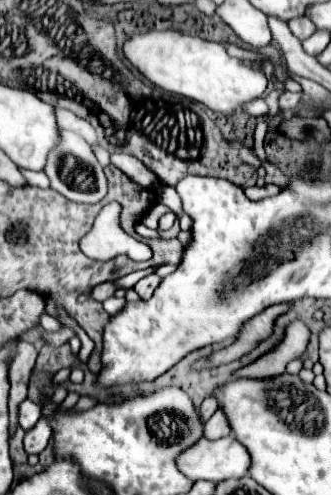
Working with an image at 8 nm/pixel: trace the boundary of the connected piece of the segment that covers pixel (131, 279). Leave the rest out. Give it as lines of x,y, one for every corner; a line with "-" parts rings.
153,265
153,267
143,269
143,271
133,271
133,273
125,275
125,277
121,277
121,279
117,279
115,283
117,283
119,287
123,287
123,289
131,289
139,279
143,279
143,277
147,277
147,275
151,275
151,273
155,273
157,267
161,267
161,265

